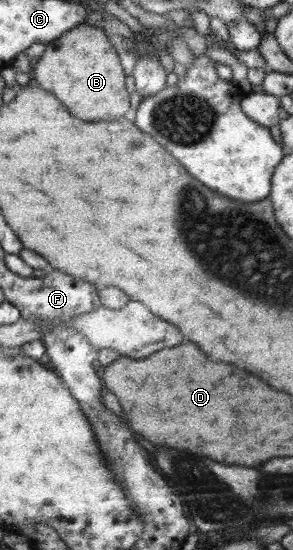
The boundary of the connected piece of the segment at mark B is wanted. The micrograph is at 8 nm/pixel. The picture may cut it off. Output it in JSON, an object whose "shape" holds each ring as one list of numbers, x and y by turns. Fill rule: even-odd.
{"shape":[[84,22,62,34,56,41,49,42,42,56,33,62,30,77,42,89,58,94,58,98,62,98,62,102,66,102,66,106,70,106,78,118,86,118,86,122,108,120,112,116,120,118,130,110,130,100,124,86,126,74,120,66,114,45,101,26]]}

